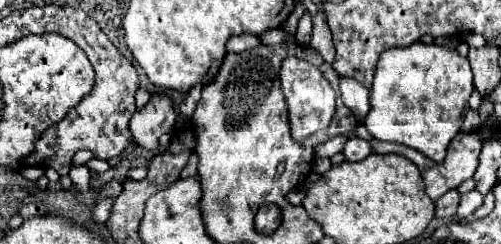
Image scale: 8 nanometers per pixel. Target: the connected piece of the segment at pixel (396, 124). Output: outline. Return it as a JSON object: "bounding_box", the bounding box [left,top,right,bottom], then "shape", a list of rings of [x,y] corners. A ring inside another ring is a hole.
{"bounding_box":[364,41,472,163],"shape":[[[420,41],[410,47],[388,49],[376,65],[370,113],[364,125],[374,139],[412,147],[440,163],[446,157],[448,143],[460,131],[472,91],[470,63],[456,49]]]}

